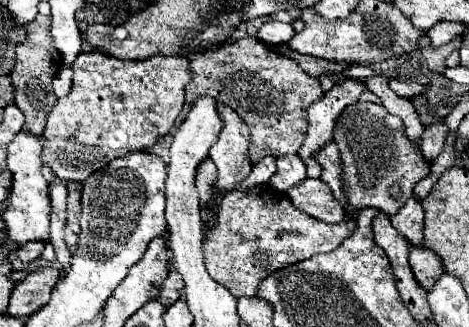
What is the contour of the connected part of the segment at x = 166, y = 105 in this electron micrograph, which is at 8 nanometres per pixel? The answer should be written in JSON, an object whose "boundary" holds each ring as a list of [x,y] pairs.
{"boundary":[[[93,50],[93,52],[81,52],[81,54],[77,56],[77,60],[73,62],[71,68],[73,68],[73,88],[71,88],[71,92],[69,92],[65,98],[59,98],[57,104],[55,104],[55,106],[51,108],[51,112],[49,112],[47,126],[45,126],[45,132],[43,132],[45,138],[47,138],[47,144],[45,144],[45,148],[43,148],[41,160],[43,160],[47,166],[51,166],[51,170],[55,172],[57,178],[61,178],[61,180],[77,180],[77,182],[83,182],[89,174],[93,174],[95,170],[99,170],[101,166],[105,166],[109,160],[121,158],[121,156],[129,154],[131,150],[149,150],[151,146],[157,144],[159,138],[167,136],[169,130],[171,130],[171,126],[173,126],[173,122],[175,122],[175,118],[179,116],[179,112],[181,112],[181,108],[183,108],[183,102],[185,102],[185,98],[183,98],[183,96],[185,96],[185,94],[183,94],[185,84],[191,80],[191,74],[189,74],[189,60],[187,60],[187,58],[173,58],[173,56],[151,56],[151,58],[147,58],[147,60],[117,60],[117,58],[111,58],[111,56],[105,56],[105,54],[97,52],[97,50]]]}

